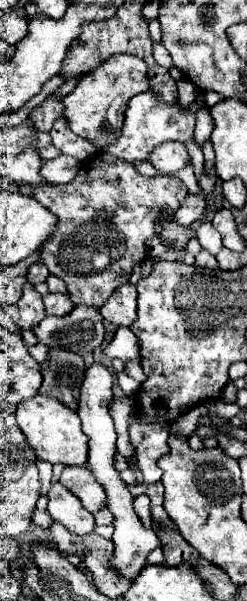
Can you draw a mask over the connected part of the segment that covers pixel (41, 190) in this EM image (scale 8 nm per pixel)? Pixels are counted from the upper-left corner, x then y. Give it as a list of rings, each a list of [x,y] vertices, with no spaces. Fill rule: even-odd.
[[[96,153],[92,159],[80,165],[78,175],[66,185],[26,185],[16,183],[18,193],[36,199],[46,209],[50,209],[58,217],[58,231],[50,237],[46,247],[42,247],[40,261],[48,267],[50,275],[60,277],[66,287],[68,295],[76,305],[94,305],[102,307],[106,299],[124,283],[132,273],[132,267],[146,259],[146,241],[152,239],[156,231],[156,215],[162,209],[176,211],[180,205],[180,197],[188,193],[186,185],[174,177],[142,177],[136,173],[134,165],[114,159],[106,153]]]

